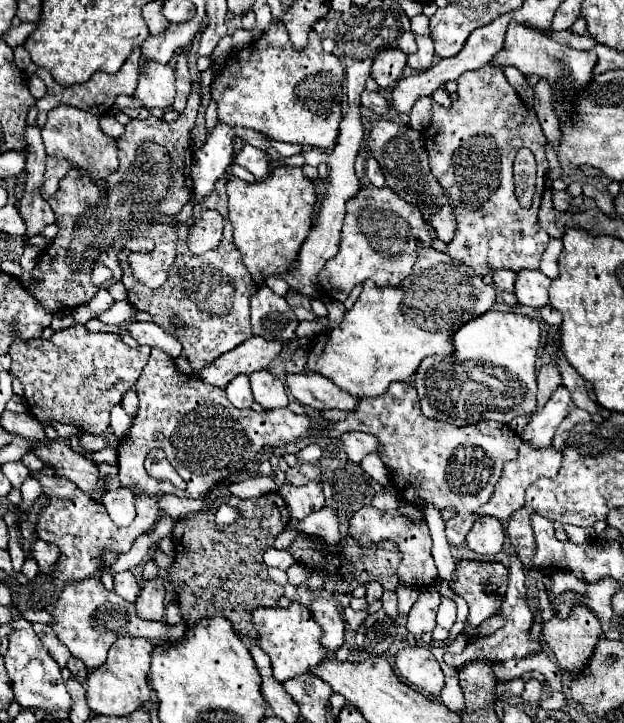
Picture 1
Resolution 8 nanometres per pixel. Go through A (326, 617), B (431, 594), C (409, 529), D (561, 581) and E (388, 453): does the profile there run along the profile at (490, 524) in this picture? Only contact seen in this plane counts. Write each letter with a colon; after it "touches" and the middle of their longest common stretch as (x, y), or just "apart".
A: apart
B: apart
C: apart
D: apart
E: touches (470, 528)

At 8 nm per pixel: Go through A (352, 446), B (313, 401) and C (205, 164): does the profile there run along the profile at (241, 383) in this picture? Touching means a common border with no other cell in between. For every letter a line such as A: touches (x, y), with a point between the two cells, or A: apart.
A: apart
B: apart
C: apart

